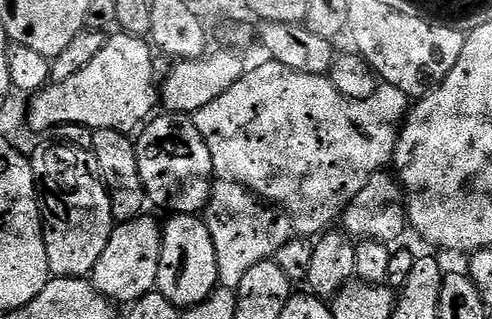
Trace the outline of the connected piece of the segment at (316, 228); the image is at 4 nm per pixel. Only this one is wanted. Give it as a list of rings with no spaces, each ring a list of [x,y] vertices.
[[[263,61],[256,68],[245,70],[244,76],[237,83],[230,85],[222,97],[214,97],[210,105],[198,109],[191,116],[193,125],[202,133],[202,141],[206,141],[206,149],[210,149],[212,158],[212,195],[208,198],[206,222],[210,229],[210,237],[214,237],[214,253],[218,257],[219,286],[235,288],[246,277],[246,269],[258,265],[264,259],[271,259],[276,251],[282,249],[287,242],[301,237],[316,237],[327,232],[332,223],[341,218],[349,201],[358,195],[362,185],[366,185],[368,176],[375,171],[383,171],[392,163],[392,154],[396,148],[396,139],[400,135],[401,126],[410,110],[410,96],[402,93],[402,89],[394,89],[394,85],[381,82],[372,96],[365,99],[348,99],[332,83],[331,78],[322,75],[307,75],[294,69],[286,69],[286,65]]]

